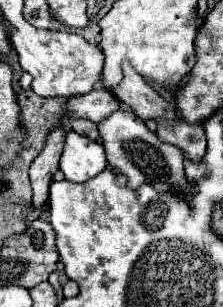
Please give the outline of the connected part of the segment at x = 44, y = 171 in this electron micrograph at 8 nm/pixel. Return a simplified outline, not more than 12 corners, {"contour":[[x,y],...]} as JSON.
{"contour":[[63,127],[51,131],[29,169],[33,207],[47,211],[49,185],[59,169]]}

